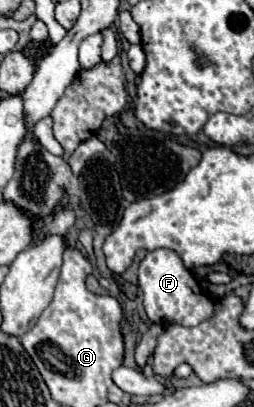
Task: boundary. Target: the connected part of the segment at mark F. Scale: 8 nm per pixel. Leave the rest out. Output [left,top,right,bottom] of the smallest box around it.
[138,248,212,327]

